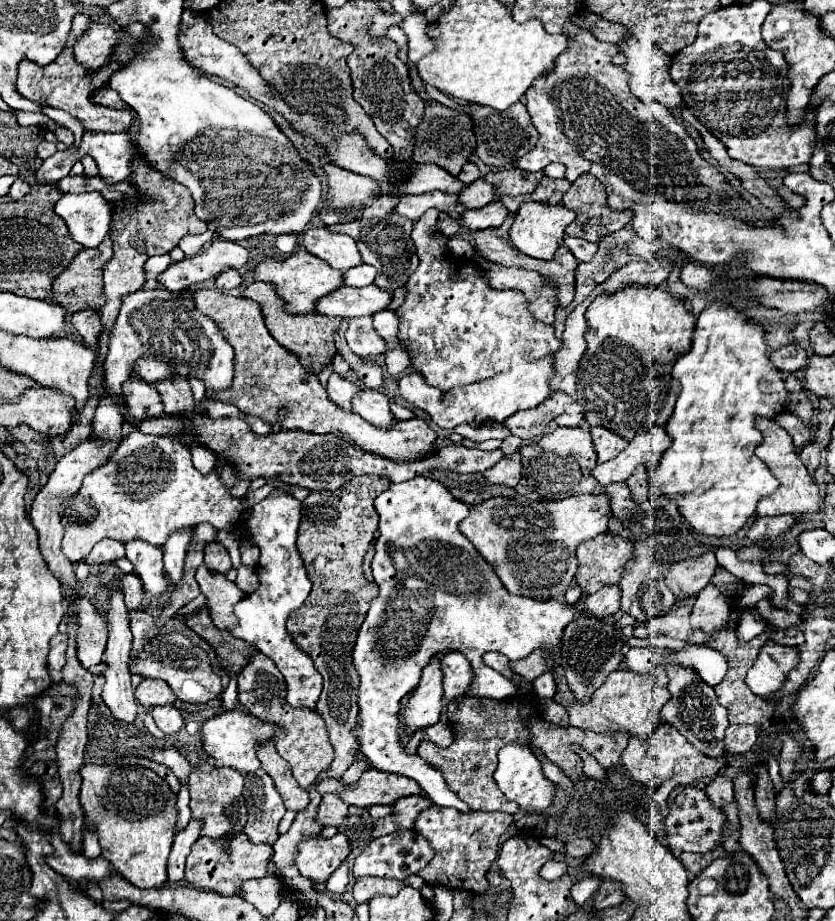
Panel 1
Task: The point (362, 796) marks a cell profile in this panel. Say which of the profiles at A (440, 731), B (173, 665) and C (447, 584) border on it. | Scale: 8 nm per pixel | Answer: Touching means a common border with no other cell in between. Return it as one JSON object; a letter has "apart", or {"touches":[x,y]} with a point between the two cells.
{"A":"apart","B":"apart","C":{"touches":[400,775]}}

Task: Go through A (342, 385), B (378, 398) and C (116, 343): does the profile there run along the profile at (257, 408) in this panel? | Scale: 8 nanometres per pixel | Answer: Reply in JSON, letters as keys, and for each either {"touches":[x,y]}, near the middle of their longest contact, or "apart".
{"A":{"touches":[333,401]},"B":{"touches":[371,423]},"C":{"touches":[225,339]}}

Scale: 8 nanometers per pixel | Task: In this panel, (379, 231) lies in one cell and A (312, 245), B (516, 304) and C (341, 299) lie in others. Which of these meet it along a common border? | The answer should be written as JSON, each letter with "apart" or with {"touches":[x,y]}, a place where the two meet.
{"A":{"touches":[351,237]},"B":{"touches":[416,254]},"C":{"touches":[382,287]}}

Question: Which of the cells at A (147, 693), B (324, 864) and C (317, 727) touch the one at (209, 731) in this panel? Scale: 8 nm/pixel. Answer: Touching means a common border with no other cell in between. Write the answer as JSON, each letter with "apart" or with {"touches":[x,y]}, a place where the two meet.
{"A":"apart","B":"apart","C":{"touches":[265,721]}}

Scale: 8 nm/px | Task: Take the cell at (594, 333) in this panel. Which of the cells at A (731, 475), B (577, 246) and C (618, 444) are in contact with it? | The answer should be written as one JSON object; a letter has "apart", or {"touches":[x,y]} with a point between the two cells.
{"A":{"touches":[673,366]},"B":"apart","C":{"touches":[611,431]}}

